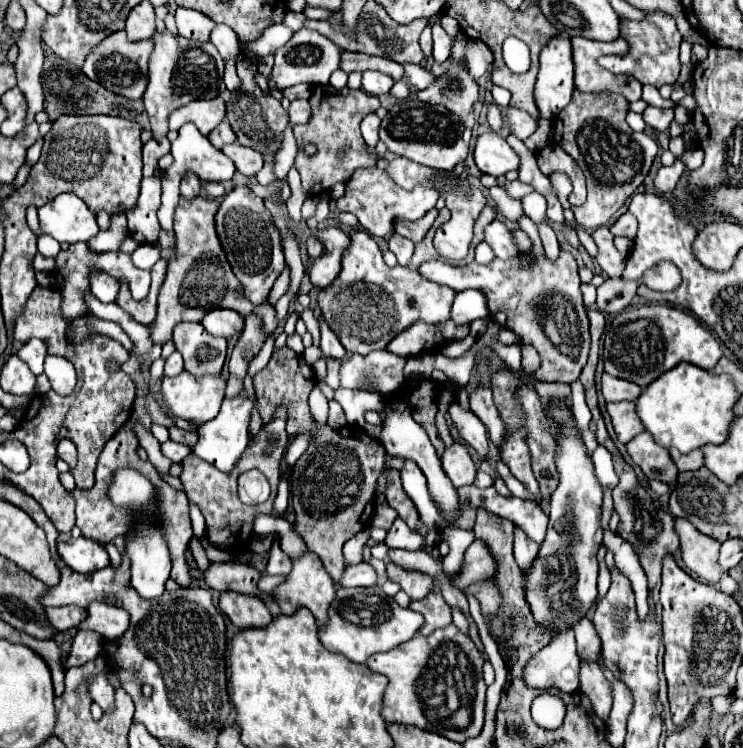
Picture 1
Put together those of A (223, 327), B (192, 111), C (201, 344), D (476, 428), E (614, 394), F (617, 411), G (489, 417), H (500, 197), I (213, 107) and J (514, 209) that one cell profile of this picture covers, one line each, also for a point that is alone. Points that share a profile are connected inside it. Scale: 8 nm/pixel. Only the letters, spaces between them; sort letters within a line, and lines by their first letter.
A
B I
C
D
E
F
G
H J

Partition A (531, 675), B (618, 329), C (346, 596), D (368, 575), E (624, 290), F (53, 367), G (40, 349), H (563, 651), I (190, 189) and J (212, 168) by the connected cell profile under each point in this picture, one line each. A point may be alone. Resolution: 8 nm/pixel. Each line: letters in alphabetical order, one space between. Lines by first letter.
A H
B
C
D
E
F
G
I
J

